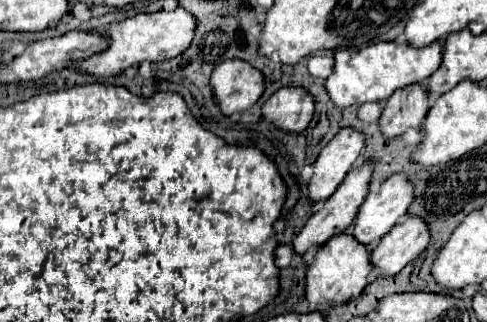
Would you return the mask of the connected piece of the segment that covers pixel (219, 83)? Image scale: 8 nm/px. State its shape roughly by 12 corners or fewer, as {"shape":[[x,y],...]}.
{"shape":[[243,60],[221,62],[211,76],[225,116],[251,108],[263,74]]}

